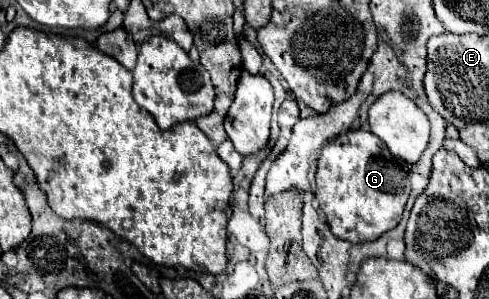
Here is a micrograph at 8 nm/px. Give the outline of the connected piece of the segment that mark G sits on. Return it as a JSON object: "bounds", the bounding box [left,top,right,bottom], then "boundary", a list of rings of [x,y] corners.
{"bounds":[316,130,408,244],"boundary":[[[348,130],[334,138],[318,160],[316,200],[326,214],[334,236],[352,244],[376,240],[392,230],[408,200],[408,168],[394,158],[384,142],[366,130]]]}

